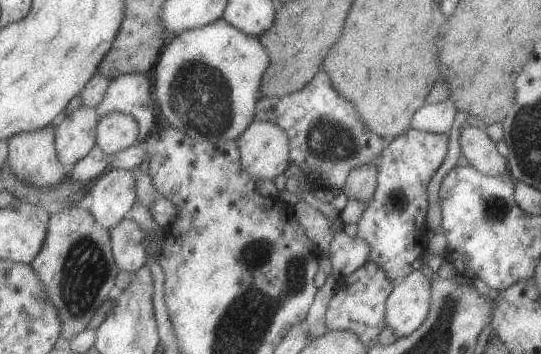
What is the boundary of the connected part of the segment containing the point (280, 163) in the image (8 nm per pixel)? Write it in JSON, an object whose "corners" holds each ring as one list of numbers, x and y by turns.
{"corners":[[257,121,238,141,245,171,258,180,275,180,291,167,291,138,280,125]]}

